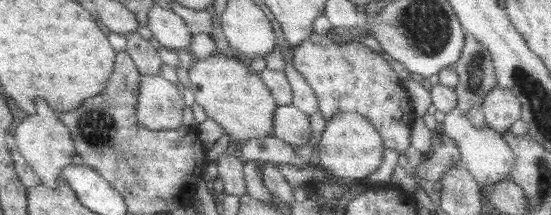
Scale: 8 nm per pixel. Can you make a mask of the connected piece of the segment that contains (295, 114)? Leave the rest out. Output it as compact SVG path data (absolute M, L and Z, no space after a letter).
M278 105L275 111L273 134L295 146L303 146L312 139L314 130L310 116L295 105Z

